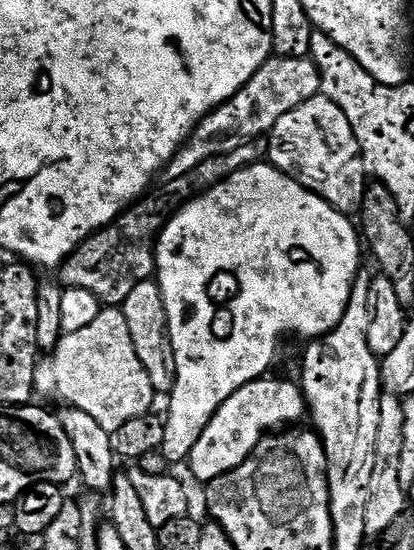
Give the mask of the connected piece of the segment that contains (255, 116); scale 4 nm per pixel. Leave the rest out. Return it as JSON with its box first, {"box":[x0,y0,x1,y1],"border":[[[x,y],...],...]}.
{"box":[165,55,323,180],"border":[[[272,55],[270,60],[259,67],[257,74],[253,74],[253,78],[249,78],[249,82],[245,82],[245,86],[241,86],[241,90],[237,90],[237,94],[233,94],[233,98],[229,98],[221,106],[211,109],[195,125],[191,135],[184,140],[182,146],[175,151],[175,156],[167,164],[165,169],[166,179],[176,180],[181,178],[183,174],[189,174],[205,159],[242,149],[247,146],[250,140],[255,140],[258,136],[266,137],[273,130],[273,126],[277,126],[278,120],[285,118],[285,114],[289,114],[289,110],[297,110],[297,106],[301,106],[301,102],[309,102],[309,98],[320,95],[322,86],[323,80],[319,76],[319,68],[315,65],[314,60]]]}

